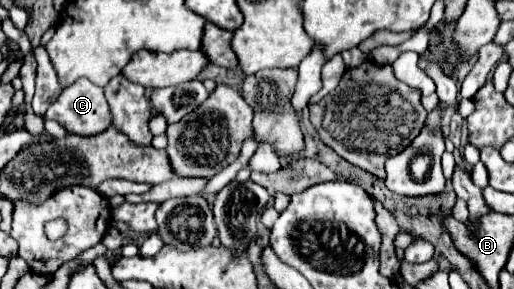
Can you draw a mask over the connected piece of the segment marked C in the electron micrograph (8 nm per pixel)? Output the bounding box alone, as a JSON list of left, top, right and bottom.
[45,78,111,136]

